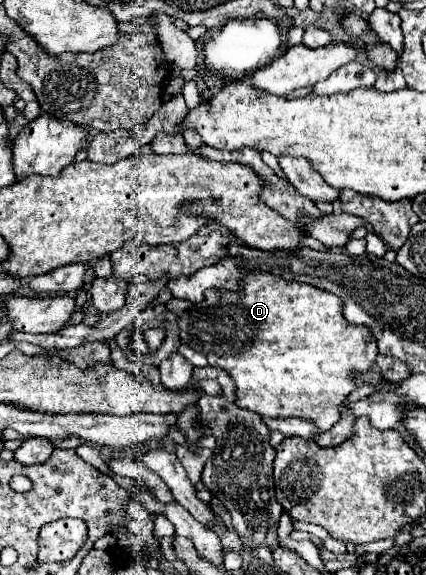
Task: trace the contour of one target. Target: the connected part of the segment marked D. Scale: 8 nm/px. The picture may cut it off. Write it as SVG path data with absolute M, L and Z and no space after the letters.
M261 272L261 274L249 274L245 276L243 280L243 288L239 290L209 290L209 296L205 296L203 302L199 304L193 304L191 310L187 310L183 316L179 316L179 328L181 328L181 340L183 342L191 342L197 352L203 352L209 360L209 366L215 366L215 368L223 368L229 372L229 376L235 380L235 386L237 386L237 404L241 408L247 408L251 412L257 412L261 416L269 416L269 418L287 418L287 416L295 416L295 418L305 418L305 420L313 420L321 430L331 430L333 424L339 420L341 416L341 406L343 402L347 400L347 396L355 390L357 386L357 378L355 374L357 372L369 372L369 368L373 368L375 364L375 358L379 354L377 350L377 340L373 336L373 332L365 326L355 326L355 324L349 324L347 318L343 316L343 302L321 290L321 288L315 288L311 284L305 284L305 282L295 282L295 280L285 280L281 276L273 276L269 272Z

